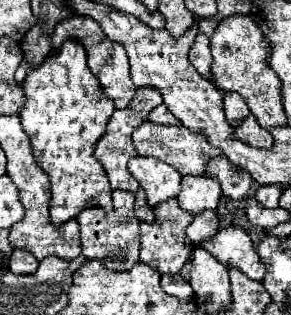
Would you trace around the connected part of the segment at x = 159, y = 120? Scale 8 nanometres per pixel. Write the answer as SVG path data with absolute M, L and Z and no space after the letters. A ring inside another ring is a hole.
M165 104L157 106L151 114L149 114L149 120L155 122L155 124L169 124L169 126L181 126L181 122L167 110Z

